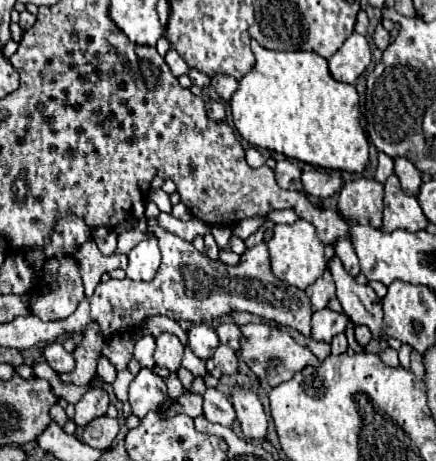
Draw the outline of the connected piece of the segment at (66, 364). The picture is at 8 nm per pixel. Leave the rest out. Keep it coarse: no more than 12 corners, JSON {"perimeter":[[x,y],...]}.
{"perimeter":[[60,342],[48,344],[46,362],[58,374],[76,366],[74,356]]}

